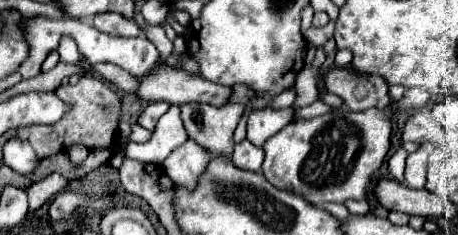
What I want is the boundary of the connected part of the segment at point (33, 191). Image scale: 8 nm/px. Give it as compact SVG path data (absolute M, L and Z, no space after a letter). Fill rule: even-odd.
M52 173L42 181L31 185L27 190L29 211L38 210L52 196L63 191L67 185L68 181L58 173Z

